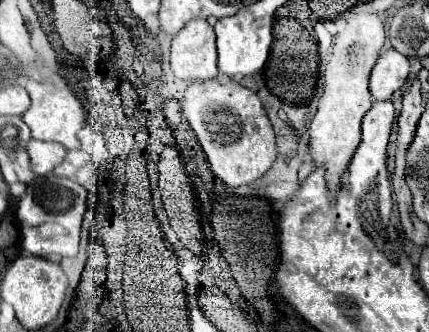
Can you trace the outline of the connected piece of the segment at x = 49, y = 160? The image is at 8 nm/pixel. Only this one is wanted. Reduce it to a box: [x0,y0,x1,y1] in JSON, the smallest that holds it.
[29,141,65,175]

